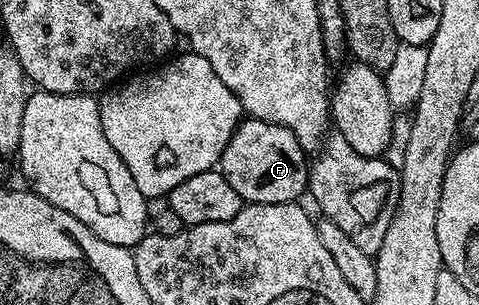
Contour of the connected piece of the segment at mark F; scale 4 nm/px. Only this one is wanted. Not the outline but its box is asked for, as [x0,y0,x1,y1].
[218,116,309,203]

